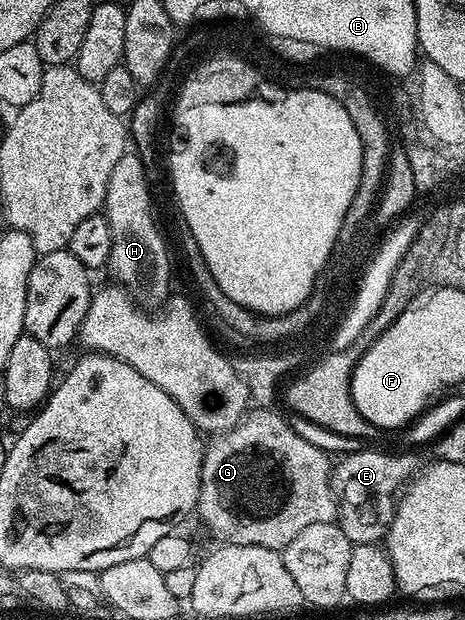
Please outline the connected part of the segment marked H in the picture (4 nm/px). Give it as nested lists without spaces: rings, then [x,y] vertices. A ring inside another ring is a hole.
[[[127,153],[119,157],[115,169],[111,169],[111,177],[107,181],[105,206],[103,214],[111,229],[111,253],[107,271],[114,275],[116,282],[124,287],[142,308],[157,309],[170,298],[169,282],[173,279],[173,267],[169,264],[169,247],[153,220],[153,203],[149,200],[149,179],[145,176],[147,165],[136,153]]]

